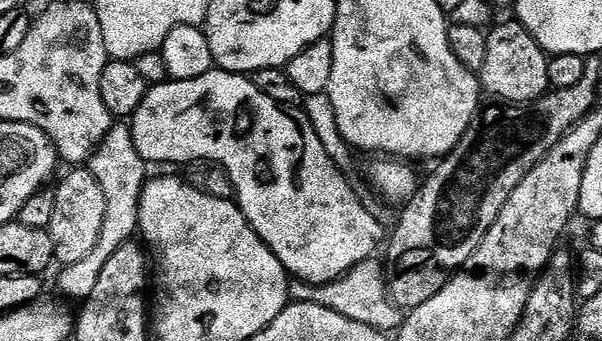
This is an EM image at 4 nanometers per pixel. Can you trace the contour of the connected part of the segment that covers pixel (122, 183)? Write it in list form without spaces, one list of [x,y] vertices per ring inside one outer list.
[[[114,124],[107,136],[97,145],[96,152],[89,158],[87,168],[99,180],[103,196],[107,200],[107,216],[103,216],[103,232],[99,232],[99,244],[79,264],[64,267],[61,274],[61,290],[64,297],[84,300],[95,292],[95,283],[99,281],[99,272],[107,265],[107,260],[119,252],[124,242],[130,241],[139,230],[139,200],[147,181],[147,163],[139,156],[135,148],[133,127],[129,124]]]

